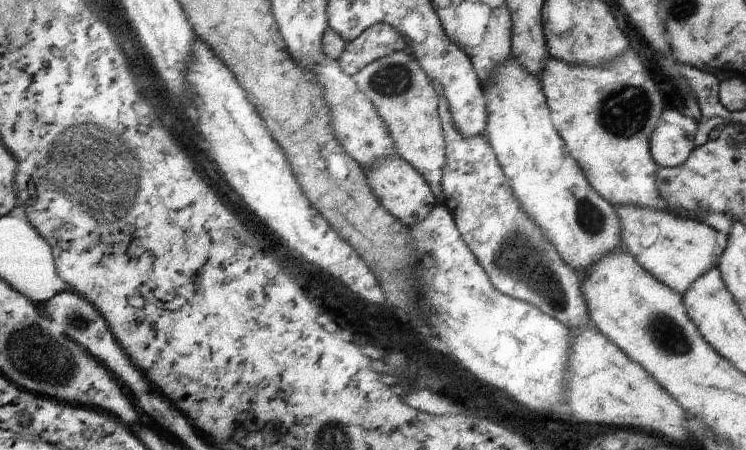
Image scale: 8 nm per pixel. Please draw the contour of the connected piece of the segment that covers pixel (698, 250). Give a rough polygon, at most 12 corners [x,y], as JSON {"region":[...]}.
{"region":[[614,205],[622,247],[679,292],[710,267],[718,231],[702,221]]}

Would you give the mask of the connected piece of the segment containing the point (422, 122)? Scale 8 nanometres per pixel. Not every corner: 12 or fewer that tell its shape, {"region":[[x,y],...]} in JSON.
{"region":[[411,52],[352,77],[397,156],[436,202],[445,138],[439,96]]}

